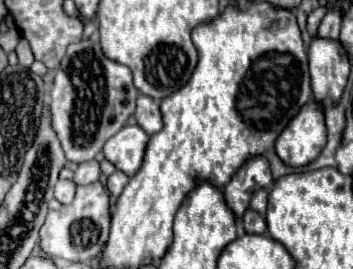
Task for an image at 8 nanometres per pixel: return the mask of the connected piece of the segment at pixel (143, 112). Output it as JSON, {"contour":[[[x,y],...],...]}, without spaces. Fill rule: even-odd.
{"contour":[[[139,95],[139,97],[137,97],[135,119],[137,119],[137,125],[139,125],[147,135],[157,133],[157,129],[161,129],[161,111],[159,111],[159,103],[153,101],[151,97]]]}

